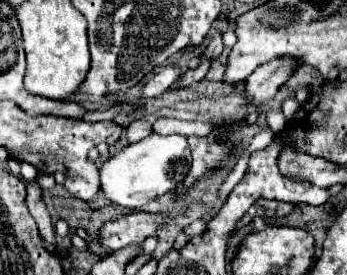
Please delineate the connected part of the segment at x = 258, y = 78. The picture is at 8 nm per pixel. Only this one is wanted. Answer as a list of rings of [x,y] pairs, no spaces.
[[[290,55],[272,59],[272,61],[260,65],[246,81],[248,99],[254,103],[262,103],[262,101],[272,99],[298,67],[300,67],[300,61]]]

